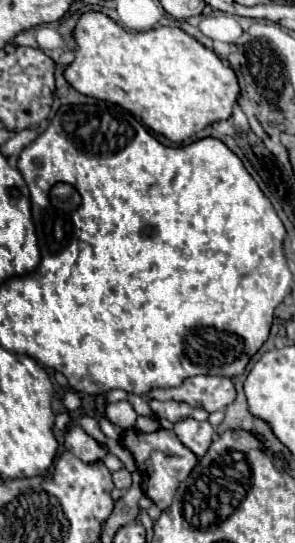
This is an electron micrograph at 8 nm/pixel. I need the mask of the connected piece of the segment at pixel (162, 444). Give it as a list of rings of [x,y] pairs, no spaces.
[[[128,430],[122,436],[122,444],[132,452],[132,456],[136,460],[136,466],[142,474],[144,492],[152,498],[152,502],[160,510],[166,510],[172,504],[174,492],[180,486],[180,482],[184,482],[188,478],[188,474],[192,472],[192,468],[196,466],[196,462],[198,462],[196,454],[192,454],[192,450],[188,450],[172,430],[156,430],[150,434],[142,434],[138,430]]]

